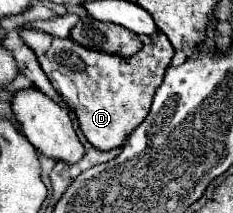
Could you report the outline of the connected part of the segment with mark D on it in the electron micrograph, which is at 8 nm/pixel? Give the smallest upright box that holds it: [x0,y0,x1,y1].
[17,27,173,151]

